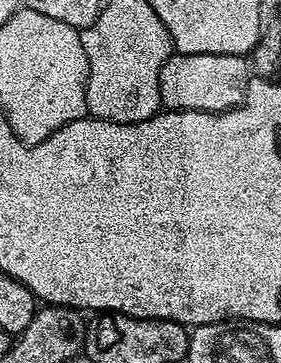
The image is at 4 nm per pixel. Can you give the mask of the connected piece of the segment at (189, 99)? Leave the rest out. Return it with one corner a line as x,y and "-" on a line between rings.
175,52
159,74
162,107
168,111
226,112
245,100
250,79
250,65
242,56

